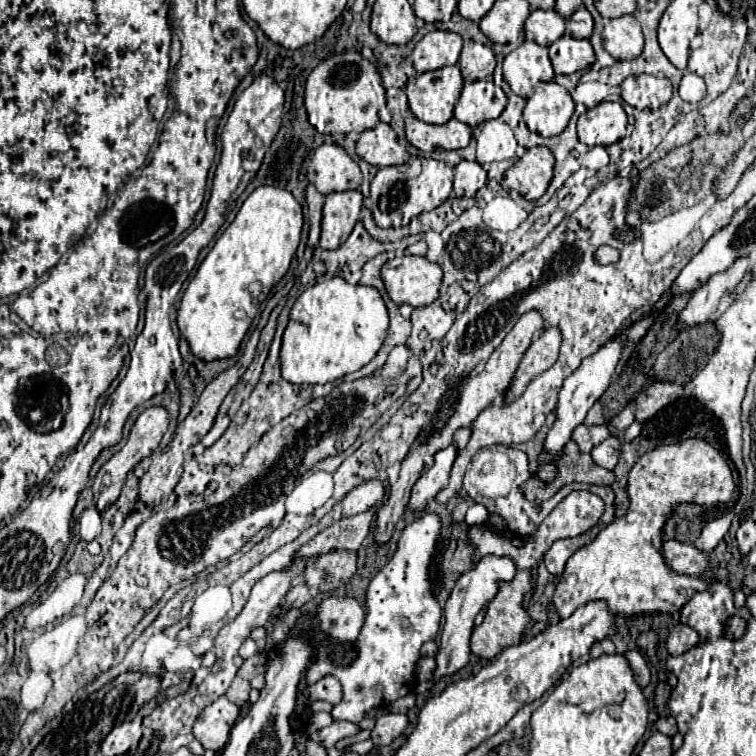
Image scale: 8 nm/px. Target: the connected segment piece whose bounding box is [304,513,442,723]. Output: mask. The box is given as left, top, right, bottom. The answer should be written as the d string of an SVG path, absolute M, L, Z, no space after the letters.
M424 513L412 521L400 541L394 557L382 571L370 581L366 591L366 621L358 637L358 657L348 667L336 666L326 647L320 646L308 666L304 680L308 686L322 677L335 676L342 685L342 699L332 707L334 719L360 723L364 715L374 707L386 707L404 697L415 686L416 661L420 659L420 647L434 639L440 627L442 609L430 591L430 559L434 555L436 539L440 533L440 517Z

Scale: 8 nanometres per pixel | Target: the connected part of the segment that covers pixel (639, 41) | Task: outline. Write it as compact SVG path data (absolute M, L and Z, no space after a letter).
M622 15L604 25L604 49L618 61L636 59L644 49L640 23L634 15Z

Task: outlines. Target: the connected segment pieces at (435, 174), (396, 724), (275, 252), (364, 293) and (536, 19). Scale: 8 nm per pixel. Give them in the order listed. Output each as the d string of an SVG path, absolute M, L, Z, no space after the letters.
M420 157L420 161L422 161L422 171L416 177L406 175L410 163L378 169L376 177L370 183L370 211L380 227L388 229L388 227L406 225L420 213L432 211L448 199L452 191L452 179L454 179L452 167L446 165L444 161L426 159L426 157Z
M386 713L378 717L372 729L374 745L390 745L396 737L400 737L408 727L408 715L402 713Z
M262 185L246 197L236 219L200 263L180 301L178 327L198 359L216 361L236 355L258 313L258 301L248 293L248 285L260 281L268 293L284 277L296 253L302 223L302 207L286 189Z
M342 277L308 287L294 303L282 337L282 377L296 385L324 385L374 359L388 333L388 311L376 287L350 285Z
M532 11L524 23L524 33L538 45L552 45L564 35L564 19L556 11Z

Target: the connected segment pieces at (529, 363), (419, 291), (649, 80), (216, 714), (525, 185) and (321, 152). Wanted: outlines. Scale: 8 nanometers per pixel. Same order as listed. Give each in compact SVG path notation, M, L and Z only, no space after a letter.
M546 329L528 347L528 351L524 353L524 357L518 365L518 371L516 371L512 383L505 392L506 404L519 398L536 374L540 374L553 366L558 359L560 341L562 341L562 335L558 329Z
M394 257L384 263L382 279L394 303L424 307L440 293L442 269L426 257Z
M634 75L622 81L622 99L636 109L658 109L672 97L672 83L662 75Z
M218 697L208 705L194 723L194 737L204 745L204 749L220 751L226 741L232 725L236 723L240 709L230 703L226 697Z
M532 147L504 173L502 187L518 191L528 201L538 201L552 179L554 161L548 147Z
M324 143L312 155L308 179L322 195L330 195L334 191L358 189L362 183L362 173L340 145Z

